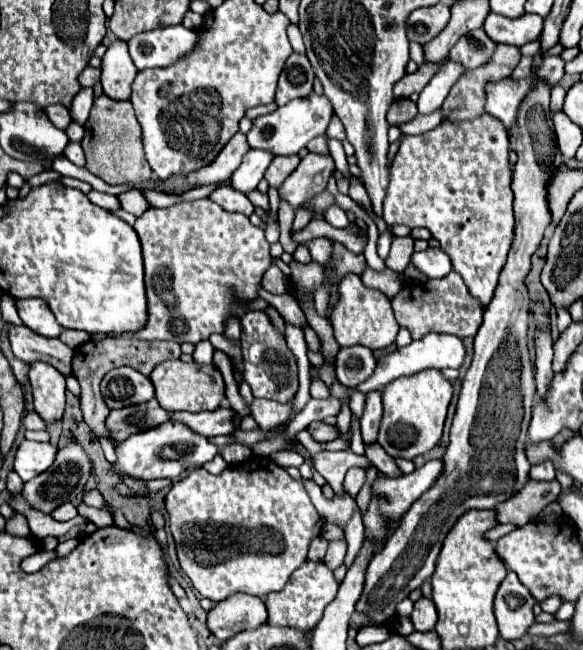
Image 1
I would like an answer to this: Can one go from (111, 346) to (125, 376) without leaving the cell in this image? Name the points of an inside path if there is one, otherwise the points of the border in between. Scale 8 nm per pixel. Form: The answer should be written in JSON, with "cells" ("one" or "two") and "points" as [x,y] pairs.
{"cells":"two","points":[[111,410],[101,394],[101,382],[112,369],[128,366],[144,375],[150,376]]}

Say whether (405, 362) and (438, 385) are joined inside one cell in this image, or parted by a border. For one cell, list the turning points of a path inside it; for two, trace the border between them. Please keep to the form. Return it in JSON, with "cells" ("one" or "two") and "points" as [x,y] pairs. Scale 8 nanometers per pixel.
{"cells":"two","points":[[381,391],[394,379],[415,375],[418,371],[423,371],[424,369],[434,368],[442,370]]}

